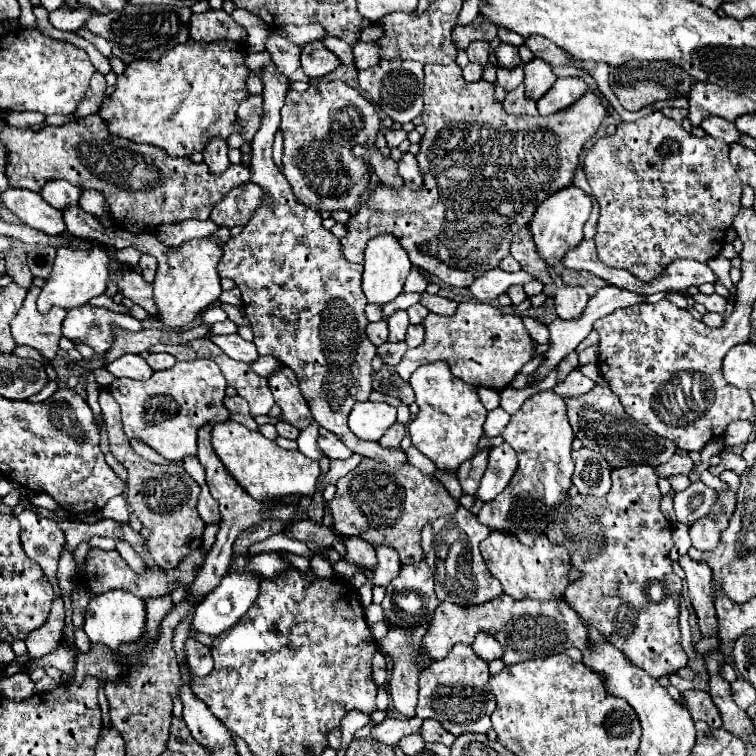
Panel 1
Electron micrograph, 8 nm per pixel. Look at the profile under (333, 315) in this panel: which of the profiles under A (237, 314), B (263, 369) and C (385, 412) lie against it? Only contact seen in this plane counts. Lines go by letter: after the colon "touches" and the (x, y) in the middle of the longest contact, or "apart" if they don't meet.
A: touches (245, 315)
B: touches (273, 357)
C: touches (351, 429)

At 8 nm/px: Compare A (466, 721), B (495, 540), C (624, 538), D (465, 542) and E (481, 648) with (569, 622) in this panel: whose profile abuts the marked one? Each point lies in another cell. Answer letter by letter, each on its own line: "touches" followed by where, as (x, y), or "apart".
A: touches (446, 654)
B: touches (531, 598)
C: touches (571, 606)
D: touches (470, 604)
E: touches (493, 637)

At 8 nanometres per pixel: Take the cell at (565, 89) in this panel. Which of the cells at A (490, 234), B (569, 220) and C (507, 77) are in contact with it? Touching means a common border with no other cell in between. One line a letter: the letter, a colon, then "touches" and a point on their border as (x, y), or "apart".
A: touches (564, 107)
B: apart
C: apart

